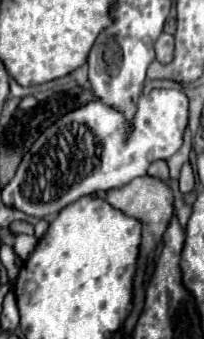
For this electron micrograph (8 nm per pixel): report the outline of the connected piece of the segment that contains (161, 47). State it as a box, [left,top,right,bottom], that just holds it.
[155,33,175,63]

